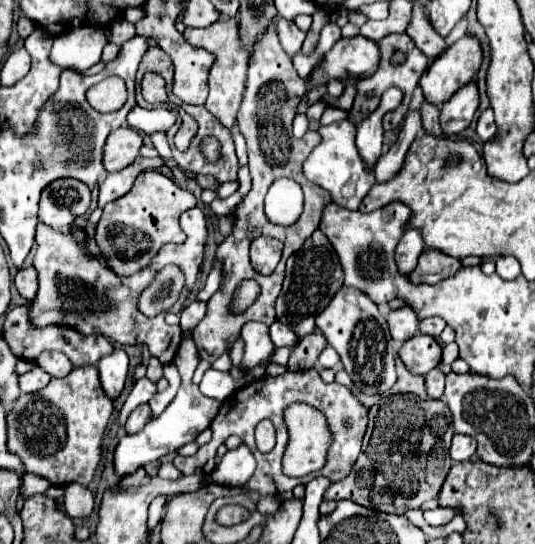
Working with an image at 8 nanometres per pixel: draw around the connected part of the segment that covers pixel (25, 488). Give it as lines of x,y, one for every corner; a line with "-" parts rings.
25,474
21,478
21,488
19,488
19,496
21,498
29,498
33,494
39,494
39,492
45,492
49,488
49,480
41,478
41,476
31,476
31,474

